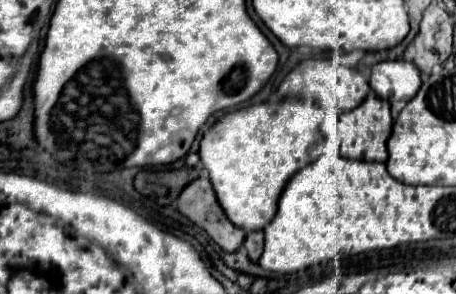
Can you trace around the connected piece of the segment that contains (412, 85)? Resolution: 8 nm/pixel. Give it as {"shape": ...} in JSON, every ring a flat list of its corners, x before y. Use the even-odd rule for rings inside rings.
{"shape":[[402,59,396,61,380,61,372,67,370,75,370,87,378,97,400,101,400,99,412,99,416,91,422,85,418,67,414,63,406,63]]}

